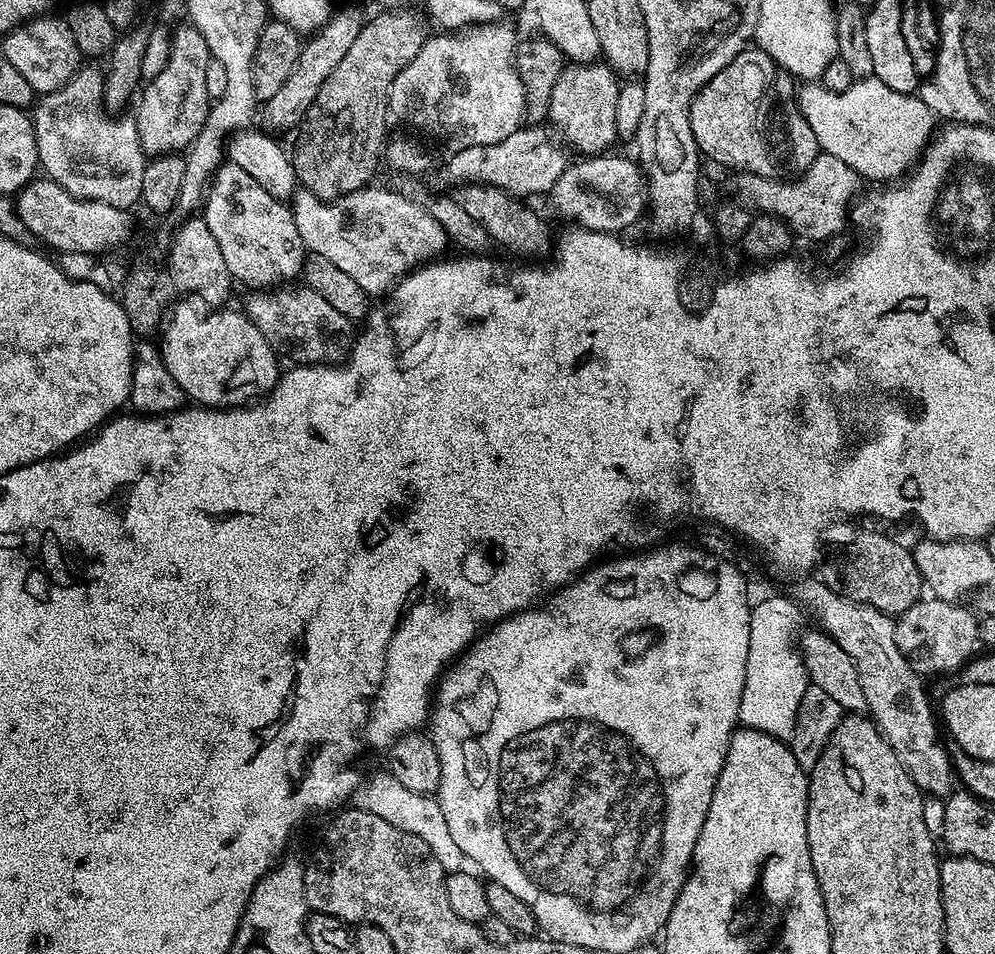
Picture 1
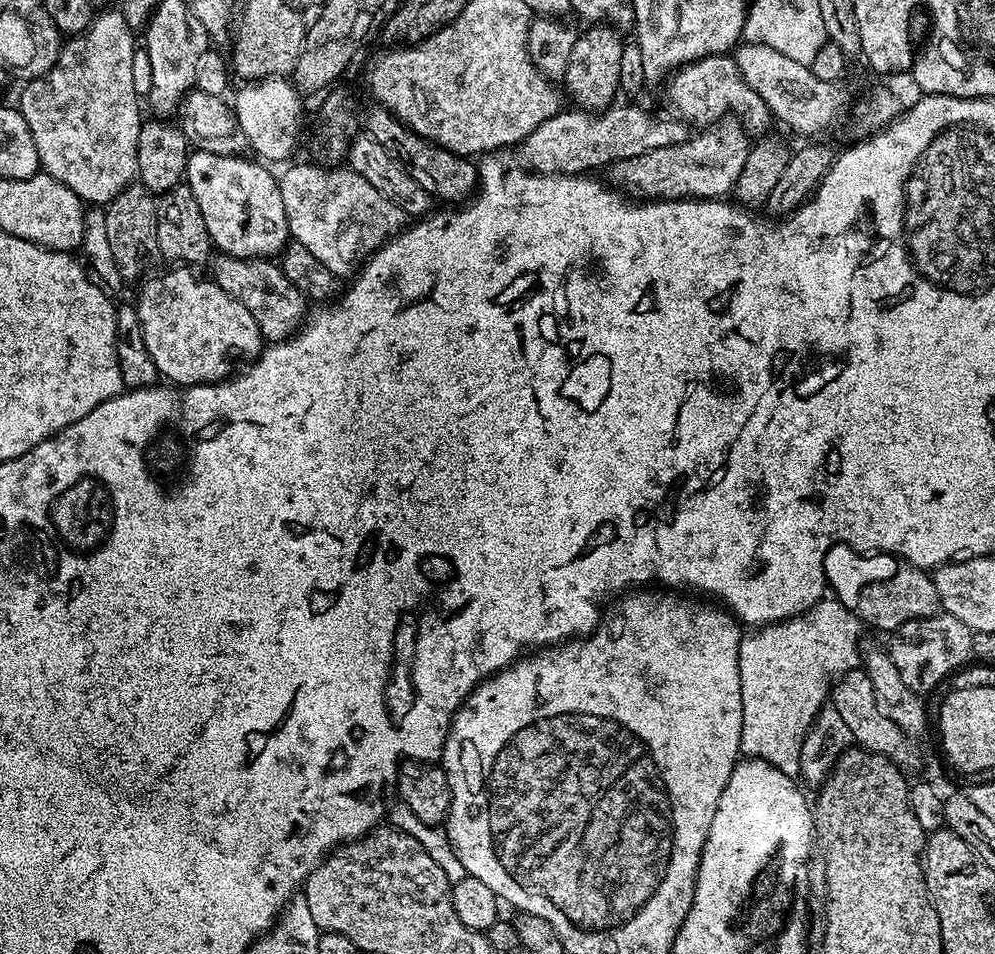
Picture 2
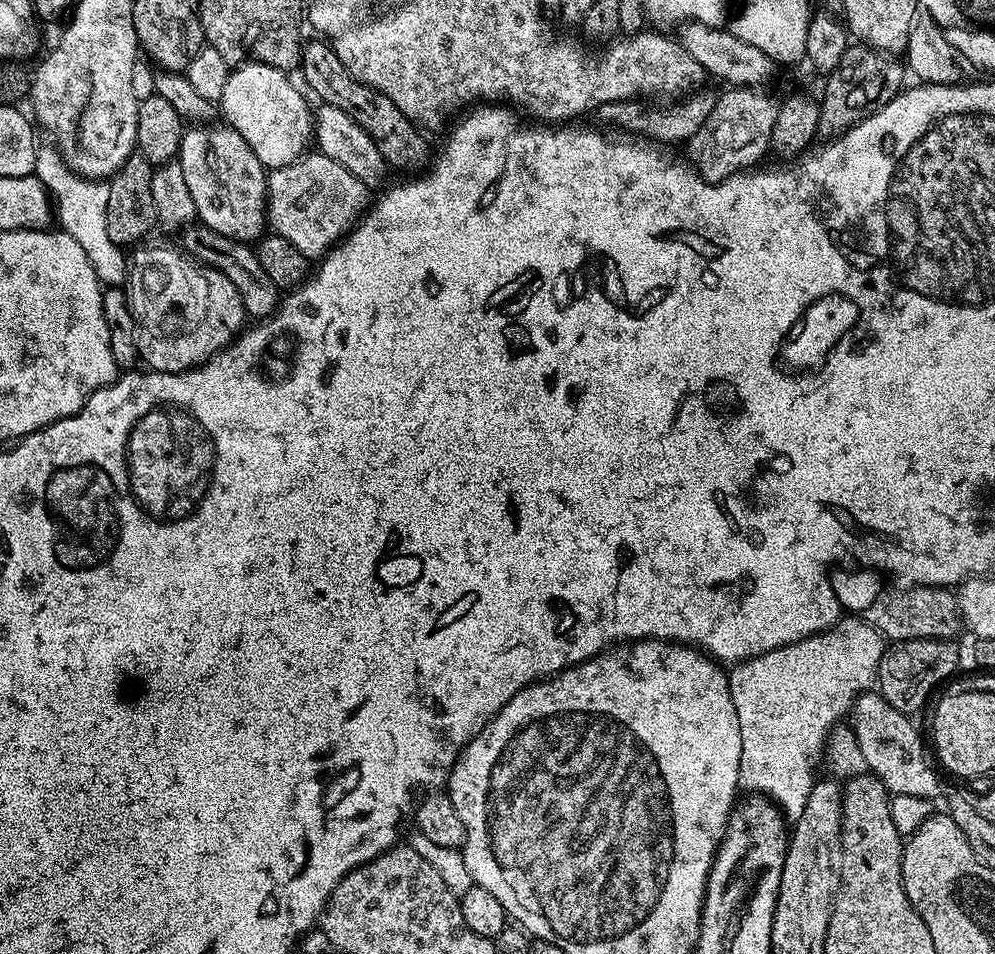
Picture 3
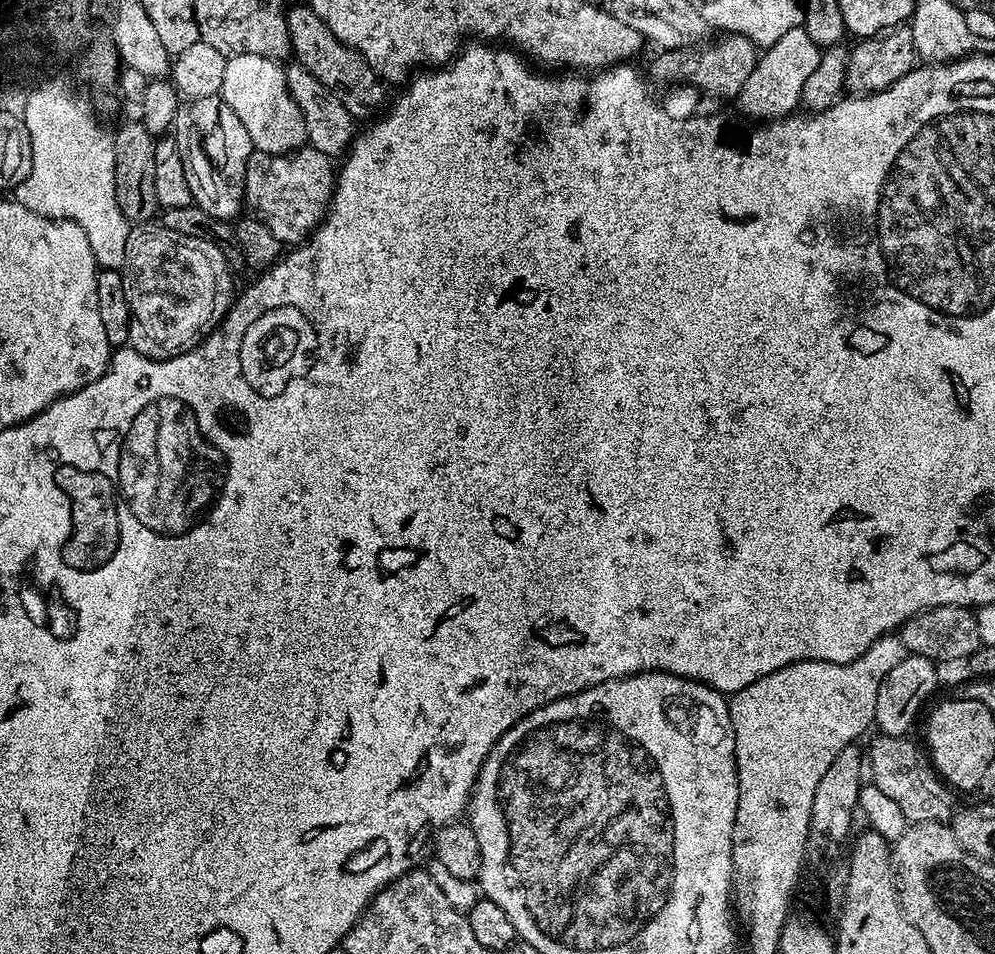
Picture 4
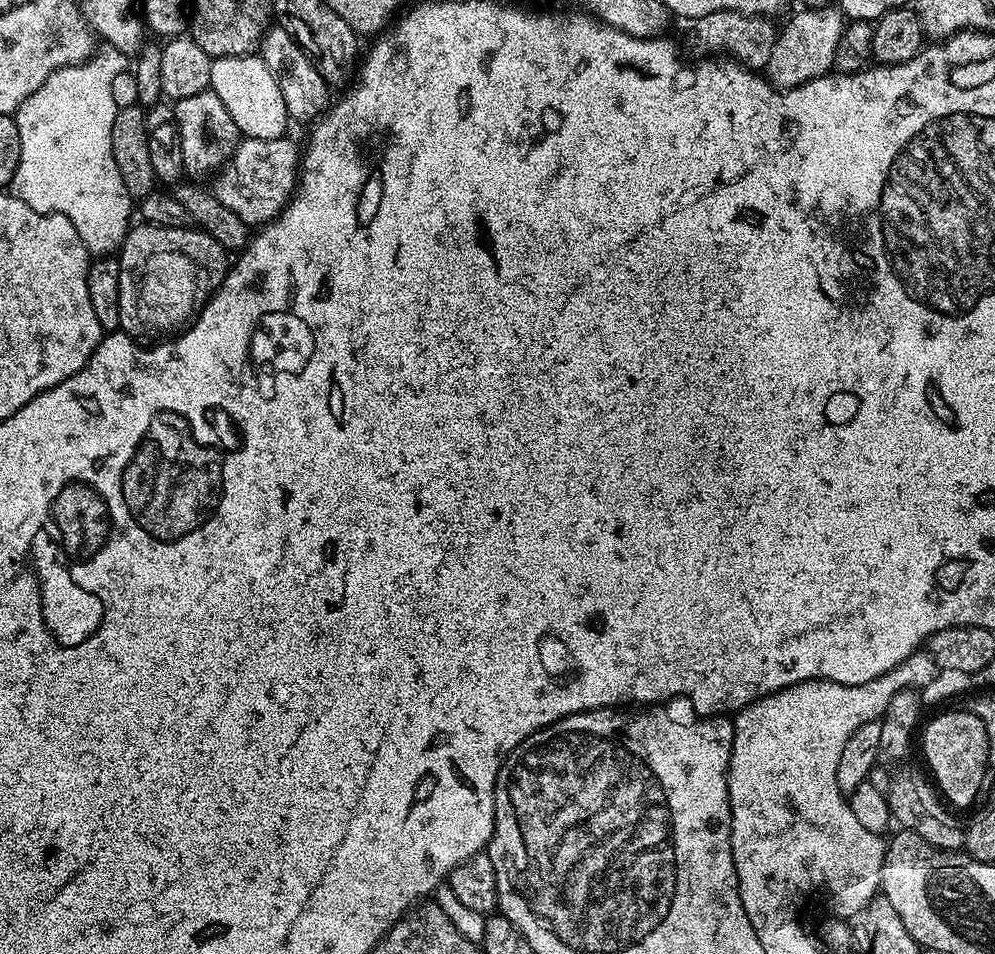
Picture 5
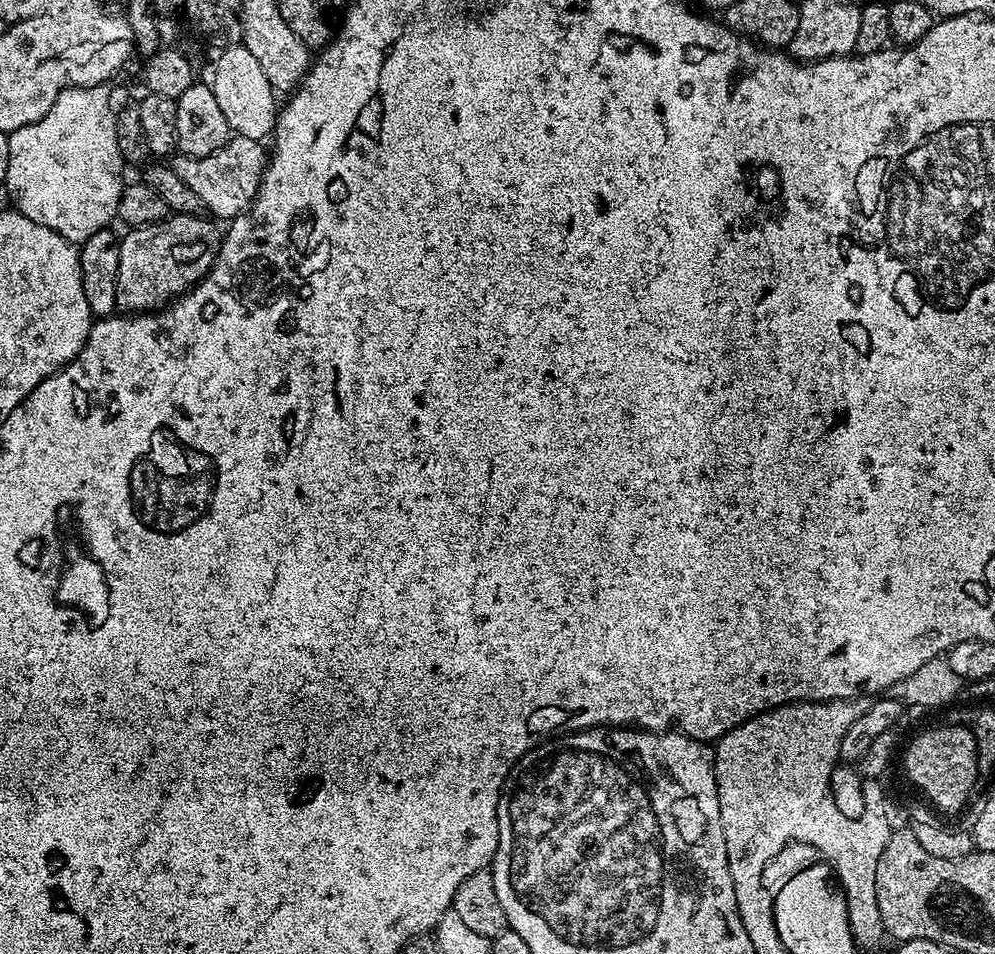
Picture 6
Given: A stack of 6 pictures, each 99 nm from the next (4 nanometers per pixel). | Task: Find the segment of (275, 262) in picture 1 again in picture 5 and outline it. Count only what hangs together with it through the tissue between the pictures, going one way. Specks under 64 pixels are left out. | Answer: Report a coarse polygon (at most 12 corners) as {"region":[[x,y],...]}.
{"region":[[209,90],[177,100],[185,173],[223,168],[240,143]]}

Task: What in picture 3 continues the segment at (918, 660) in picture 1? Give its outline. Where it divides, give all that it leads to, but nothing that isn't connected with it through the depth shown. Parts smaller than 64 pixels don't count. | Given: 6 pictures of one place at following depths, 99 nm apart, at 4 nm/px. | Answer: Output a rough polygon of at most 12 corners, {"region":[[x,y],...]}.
{"region":[[947,640],[889,643],[876,671],[894,710],[918,711],[953,675]]}

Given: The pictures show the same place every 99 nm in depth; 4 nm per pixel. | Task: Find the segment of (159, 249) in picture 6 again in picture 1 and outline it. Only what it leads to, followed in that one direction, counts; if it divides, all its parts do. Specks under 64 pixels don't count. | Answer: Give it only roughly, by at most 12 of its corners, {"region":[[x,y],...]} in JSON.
{"region":[[173,303],[158,347],[185,397],[271,392],[276,349],[243,311]]}

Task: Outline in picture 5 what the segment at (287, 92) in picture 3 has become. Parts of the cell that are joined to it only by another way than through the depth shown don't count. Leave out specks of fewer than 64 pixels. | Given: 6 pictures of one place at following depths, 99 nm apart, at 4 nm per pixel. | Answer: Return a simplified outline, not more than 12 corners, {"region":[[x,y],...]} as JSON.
{"region":[[259,55],[215,57],[210,91],[236,129],[269,140],[290,119]]}

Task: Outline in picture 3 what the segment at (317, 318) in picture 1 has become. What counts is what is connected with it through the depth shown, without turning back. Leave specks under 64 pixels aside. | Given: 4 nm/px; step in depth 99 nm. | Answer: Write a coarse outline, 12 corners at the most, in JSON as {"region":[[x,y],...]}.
{"region":[[199,222],[182,248],[218,269],[249,317],[276,311],[277,286],[247,243]]}

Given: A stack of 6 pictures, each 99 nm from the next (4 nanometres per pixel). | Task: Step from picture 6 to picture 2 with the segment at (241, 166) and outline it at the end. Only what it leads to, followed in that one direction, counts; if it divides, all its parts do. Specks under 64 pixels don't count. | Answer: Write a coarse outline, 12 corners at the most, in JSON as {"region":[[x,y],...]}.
{"region":[[348,166],[278,176],[289,237],[351,277],[405,227]]}

